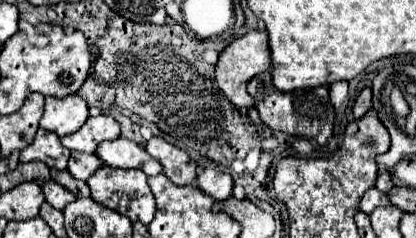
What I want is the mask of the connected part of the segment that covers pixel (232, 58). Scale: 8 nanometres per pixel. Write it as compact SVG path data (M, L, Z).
M250 31L240 39L234 39L222 53L216 63L216 83L224 91L224 95L236 105L236 107L252 107L254 99L246 91L246 83L256 77L258 73L270 69L272 57L270 57L270 45L266 31Z

